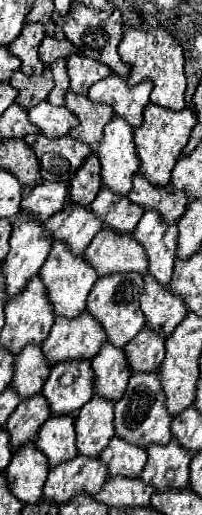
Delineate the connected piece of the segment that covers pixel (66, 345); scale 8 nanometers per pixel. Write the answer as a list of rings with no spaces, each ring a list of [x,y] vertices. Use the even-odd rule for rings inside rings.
[[[83,311],[75,319],[55,317],[55,325],[41,345],[47,363],[53,367],[57,363],[75,361],[75,359],[93,359],[105,343],[103,331],[99,331],[99,323]]]

